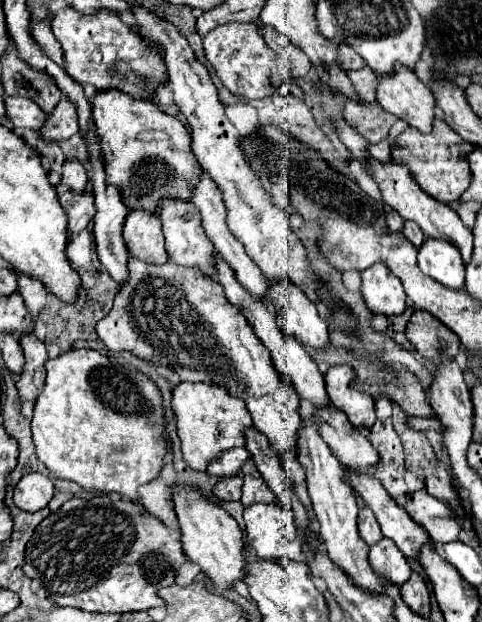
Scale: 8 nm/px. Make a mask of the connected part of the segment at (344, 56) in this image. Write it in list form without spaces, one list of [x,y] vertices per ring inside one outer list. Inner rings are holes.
[[[341,43],[339,45],[339,63],[341,63],[341,67],[343,69],[347,69],[347,71],[353,71],[353,69],[361,69],[363,65],[365,65],[365,61],[361,59],[361,55],[357,55],[349,45],[345,45],[345,43]]]

